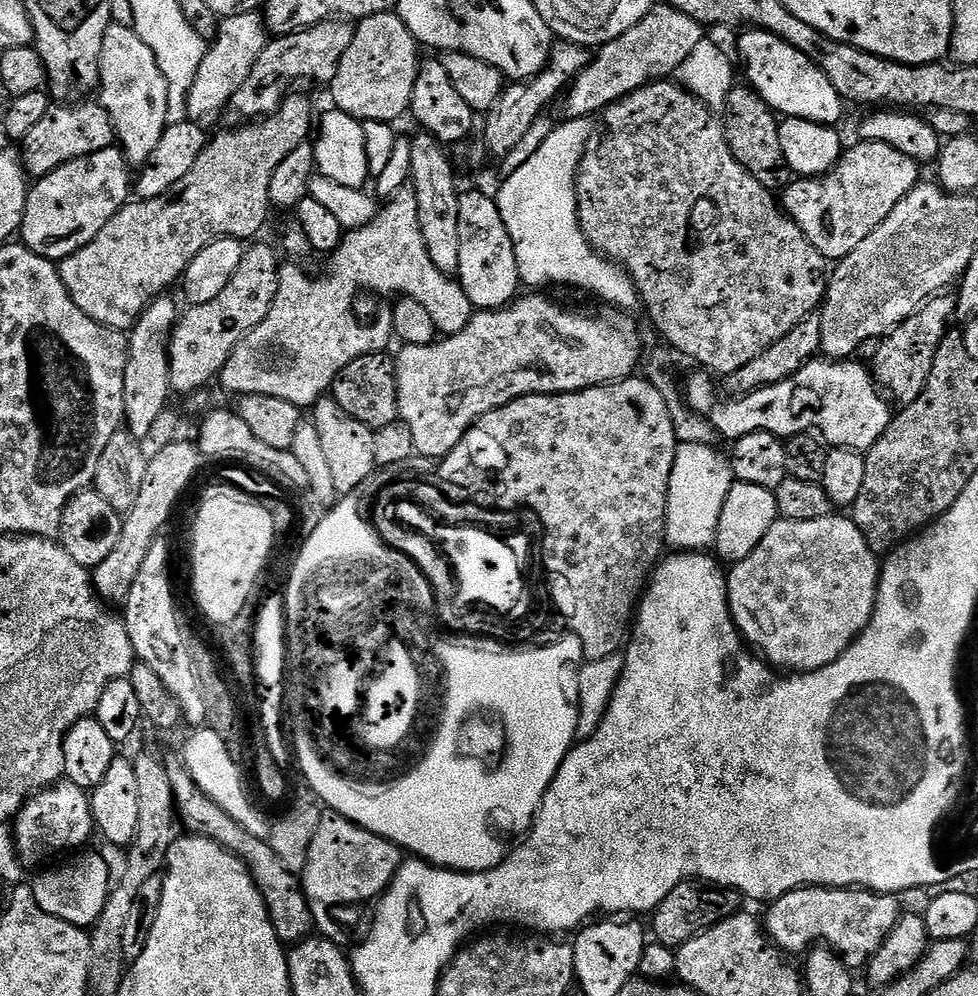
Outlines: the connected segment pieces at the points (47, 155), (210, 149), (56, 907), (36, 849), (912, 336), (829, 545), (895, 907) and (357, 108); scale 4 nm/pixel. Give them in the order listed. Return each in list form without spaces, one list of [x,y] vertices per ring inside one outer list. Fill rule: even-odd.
[[[100,103],[50,106],[46,110],[46,115],[38,121],[34,130],[30,130],[30,134],[26,134],[22,142],[24,169],[28,171],[29,177],[42,178],[58,170],[58,166],[66,166],[66,162],[74,162],[78,158],[98,154],[116,143],[114,122],[110,122],[110,114],[106,114]]]
[[[289,94],[285,96],[280,109],[277,112],[273,112],[271,116],[263,117],[259,122],[244,122],[239,125],[241,128],[232,128],[229,132],[220,132],[216,137],[213,135],[208,147],[205,148],[198,158],[198,162],[194,162],[194,170],[190,170],[190,174],[186,174],[186,178],[182,178],[182,182],[178,182],[168,195],[159,196],[153,200],[137,199],[135,202],[125,204],[123,208],[118,210],[118,214],[114,214],[114,218],[110,218],[110,222],[106,222],[106,226],[102,226],[102,230],[98,230],[98,234],[90,243],[82,246],[82,250],[78,250],[74,254],[67,256],[65,260],[59,261],[60,277],[74,302],[74,306],[78,306],[78,309],[82,310],[82,313],[88,315],[94,322],[100,323],[104,327],[114,328],[119,332],[127,333],[136,325],[136,321],[148,309],[148,305],[153,300],[163,297],[167,293],[164,291],[175,280],[177,283],[183,277],[184,272],[190,266],[190,262],[194,262],[194,258],[198,254],[202,254],[202,250],[206,250],[206,246],[210,246],[210,242],[218,242],[219,240],[248,242],[256,238],[251,238],[251,236],[256,236],[263,230],[264,223],[268,220],[268,212],[270,213],[270,178],[274,178],[274,170],[278,170],[278,166],[282,166],[282,162],[286,162],[286,158],[290,158],[290,154],[294,154],[294,150],[298,150],[298,146],[305,144],[314,132],[312,104],[306,97],[296,95]]]
[[[96,850],[87,852],[80,854],[85,856],[77,855],[72,858],[77,860],[72,860],[61,868],[52,868],[49,872],[41,871],[41,876],[30,885],[32,896],[38,902],[38,906],[46,910],[46,914],[54,914],[54,918],[62,918],[62,922],[70,922],[85,930],[91,929],[102,914],[110,891],[110,872],[101,853]]]
[[[67,778],[31,796],[14,817],[16,853],[20,856],[20,863],[28,870],[36,867],[39,869],[39,864],[51,856],[60,856],[63,852],[75,853],[83,849],[83,844],[94,836],[95,832],[96,823],[92,817],[89,793]]]
[[[955,295],[933,296],[915,314],[906,318],[906,322],[902,322],[893,332],[883,337],[882,350],[878,350],[878,358],[871,360],[870,371],[872,379],[893,401],[897,400],[897,405],[910,405],[922,394],[934,366],[934,354],[938,354],[942,338],[950,331],[951,324],[948,323],[954,320],[955,316]]]
[[[833,514],[826,518],[814,518],[810,522],[777,519],[776,524],[770,526],[770,530],[766,530],[766,538],[762,538],[762,542],[758,542],[758,546],[754,546],[754,554],[750,554],[750,558],[742,558],[742,562],[731,565],[730,571],[727,573],[728,609],[732,611],[732,620],[736,623],[740,635],[773,668],[783,670],[788,674],[816,672],[819,668],[825,668],[834,663],[866,630],[866,626],[874,614],[881,567],[882,564],[877,553],[873,552],[872,547],[866,542],[862,530],[858,530],[858,526],[847,515]]]
[[[796,888],[767,905],[768,913],[762,916],[762,923],[768,939],[785,954],[804,954],[825,944],[842,957],[844,965],[859,970],[871,961],[900,921],[902,909],[896,900],[899,899],[891,892]]]
[[[395,11],[374,14],[355,25],[354,42],[350,42],[338,74],[334,74],[330,91],[337,109],[361,122],[387,120],[396,122],[412,106],[414,82],[422,63],[421,49],[410,34],[406,22]]]

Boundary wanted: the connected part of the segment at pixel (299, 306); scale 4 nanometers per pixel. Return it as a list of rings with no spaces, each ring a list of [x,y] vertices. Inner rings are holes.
[[[405,190],[398,192],[385,204],[388,205],[385,208],[383,205],[370,223],[345,235],[343,242],[336,247],[335,252],[327,257],[328,269],[321,276],[311,276],[310,273],[303,272],[300,269],[303,267],[296,262],[288,262],[281,267],[278,294],[270,306],[270,314],[266,314],[266,318],[262,318],[262,322],[258,326],[254,326],[254,330],[250,330],[250,334],[246,334],[246,338],[242,338],[242,342],[238,342],[238,346],[234,346],[234,354],[230,354],[226,366],[221,370],[218,384],[221,384],[228,392],[236,392],[235,395],[237,397],[262,394],[270,398],[286,398],[286,402],[294,402],[302,410],[311,409],[331,389],[336,375],[346,366],[350,366],[350,362],[354,362],[354,358],[362,358],[371,352],[385,351],[389,347],[387,344],[393,343],[392,310],[394,301],[397,298],[407,298],[418,302],[422,306],[426,306],[426,314],[430,314],[430,318],[436,324],[437,333],[444,336],[453,336],[462,330],[466,330],[466,326],[472,321],[474,315],[472,303],[470,302],[470,298],[466,298],[459,279],[453,278],[449,273],[438,270],[438,266],[434,266],[434,262],[426,250],[426,242],[422,238],[422,226],[418,218],[418,202],[416,201],[415,191]]]

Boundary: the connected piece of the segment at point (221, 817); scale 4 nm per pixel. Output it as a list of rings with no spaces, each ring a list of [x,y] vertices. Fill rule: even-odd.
[[[174,762],[168,764],[168,774],[170,786],[173,790],[173,797],[176,800],[176,811],[181,825],[184,824],[189,833],[194,836],[204,836],[216,844],[222,845],[228,852],[234,853],[246,865],[255,880],[260,893],[263,894],[264,905],[268,907],[270,922],[274,926],[274,934],[278,934],[281,942],[288,946],[295,946],[301,940],[309,939],[313,935],[314,925],[308,899],[304,893],[304,886],[301,877],[295,872],[291,872],[274,854],[271,843],[256,836],[255,831],[243,828],[234,818],[230,818],[218,807],[208,795],[202,791],[192,780],[192,775],[188,769]]]

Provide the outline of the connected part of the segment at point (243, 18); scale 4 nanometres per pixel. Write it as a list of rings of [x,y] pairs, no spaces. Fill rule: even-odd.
[[[259,11],[229,16],[219,21],[218,31],[204,55],[204,61],[188,95],[188,115],[193,121],[203,121],[203,116],[212,116],[223,108],[225,111],[231,105],[242,82],[250,78],[250,70],[254,70],[254,62],[258,62],[269,39],[270,33]]]

